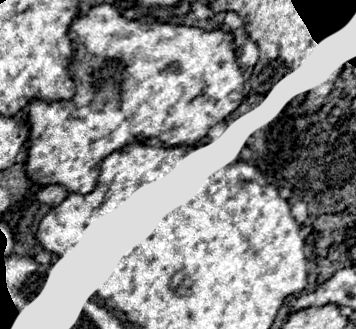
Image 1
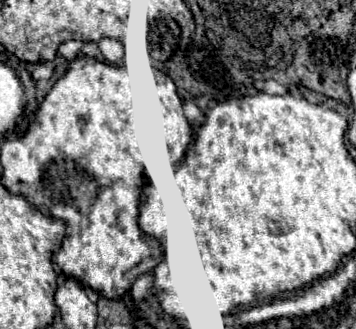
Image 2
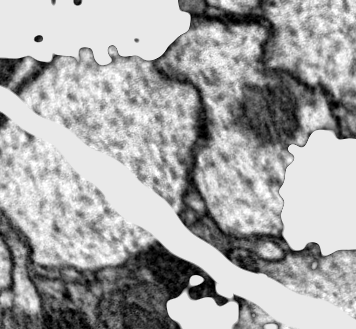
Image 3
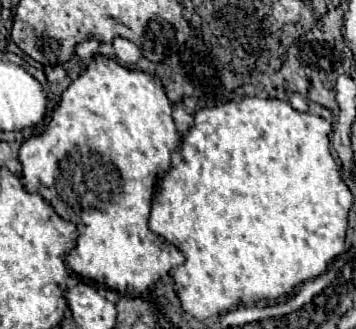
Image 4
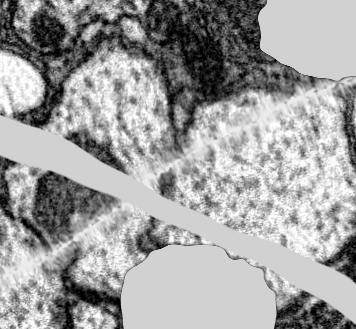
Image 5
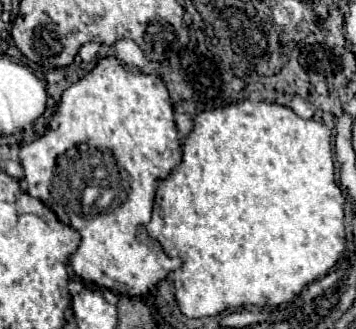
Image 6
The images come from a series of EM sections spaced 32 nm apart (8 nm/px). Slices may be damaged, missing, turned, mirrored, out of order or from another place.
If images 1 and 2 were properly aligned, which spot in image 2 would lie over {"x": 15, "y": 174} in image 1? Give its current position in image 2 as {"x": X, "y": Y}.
{"x": 105, "y": 307}

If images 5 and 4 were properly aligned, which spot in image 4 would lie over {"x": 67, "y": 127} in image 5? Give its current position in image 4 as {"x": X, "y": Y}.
{"x": 68, "y": 137}

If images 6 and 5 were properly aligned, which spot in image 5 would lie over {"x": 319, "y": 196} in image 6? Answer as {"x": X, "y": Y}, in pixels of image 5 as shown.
{"x": 334, "y": 177}

